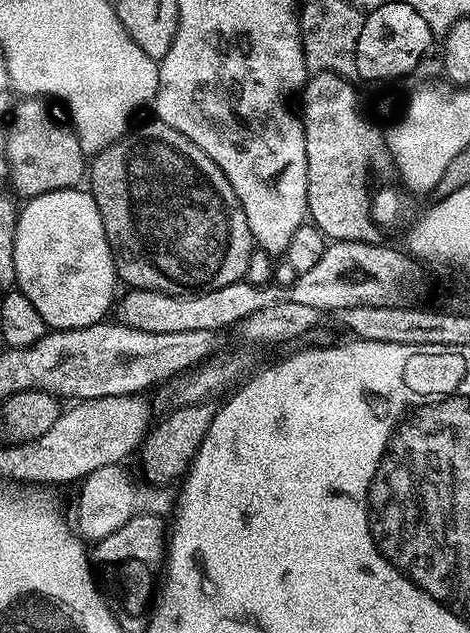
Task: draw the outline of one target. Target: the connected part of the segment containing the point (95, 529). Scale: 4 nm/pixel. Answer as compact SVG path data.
M121 464L111 466L103 466L102 469L95 470L89 476L80 481L81 493L77 496L77 525L75 531L78 536L89 542L96 542L107 538L107 534L113 534L115 530L119 530L119 526L123 526L127 522L131 522L131 518L136 516L160 516L164 517L165 512L172 513L175 508L174 493L169 493L170 489L165 486L154 486L150 483L140 482L136 484Z

